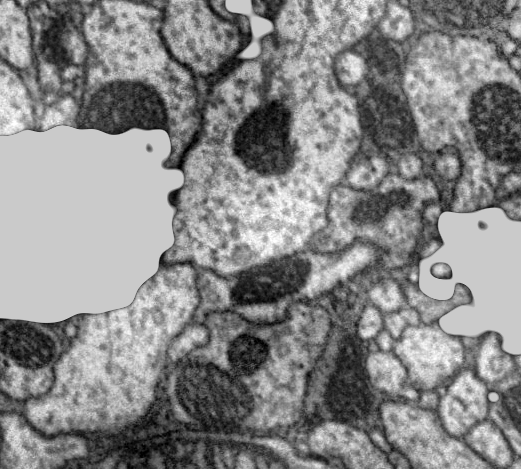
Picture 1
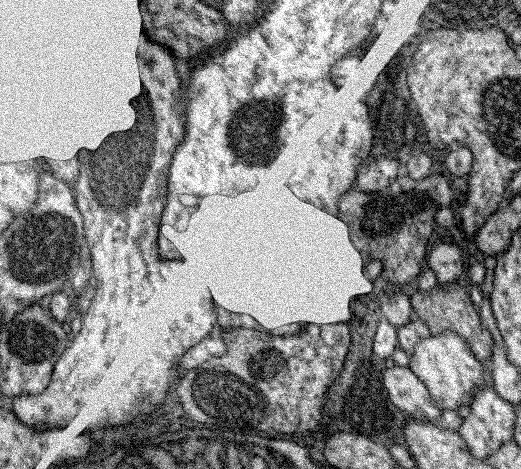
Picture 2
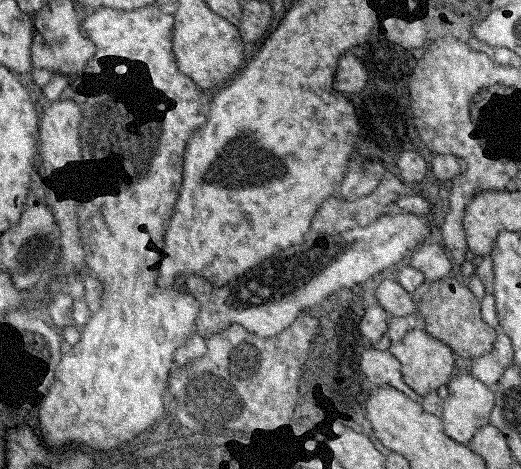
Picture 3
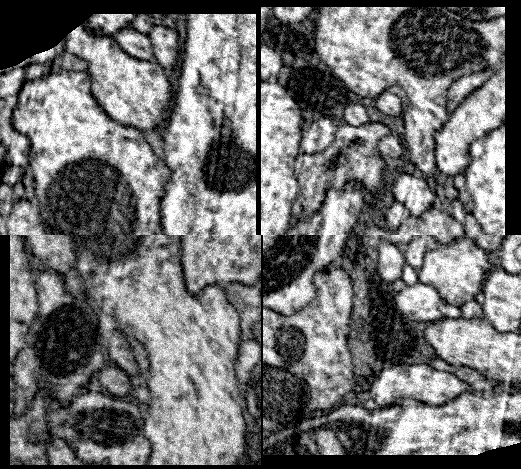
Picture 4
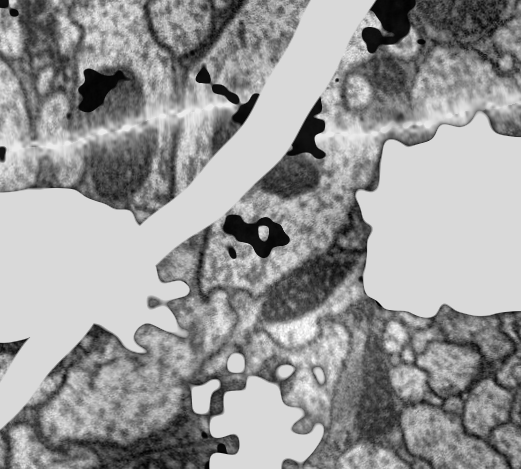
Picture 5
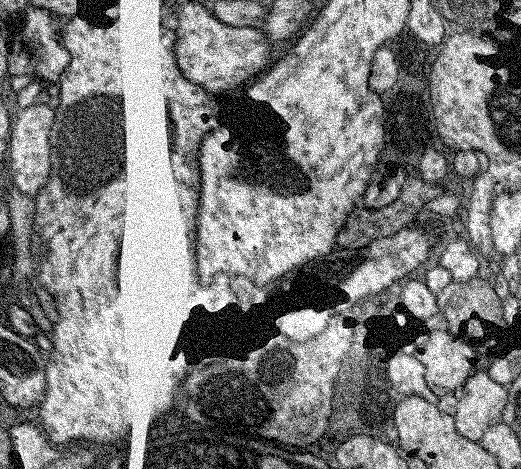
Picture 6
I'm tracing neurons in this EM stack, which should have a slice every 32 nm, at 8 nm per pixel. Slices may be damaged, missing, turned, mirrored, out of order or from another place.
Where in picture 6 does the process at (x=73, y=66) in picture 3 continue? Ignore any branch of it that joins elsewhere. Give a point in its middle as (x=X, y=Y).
(x=35, y=52)

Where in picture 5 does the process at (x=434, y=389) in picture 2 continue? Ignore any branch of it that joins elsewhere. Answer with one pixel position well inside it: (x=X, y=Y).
(x=454, y=366)

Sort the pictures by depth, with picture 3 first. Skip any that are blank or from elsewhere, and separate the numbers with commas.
3, 6, 5, 4, 1, 2

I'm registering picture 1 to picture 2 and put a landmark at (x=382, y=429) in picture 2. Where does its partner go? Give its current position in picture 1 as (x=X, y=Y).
(x=363, y=413)

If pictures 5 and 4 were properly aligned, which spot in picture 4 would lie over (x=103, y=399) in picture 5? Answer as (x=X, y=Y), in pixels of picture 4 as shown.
(x=191, y=443)

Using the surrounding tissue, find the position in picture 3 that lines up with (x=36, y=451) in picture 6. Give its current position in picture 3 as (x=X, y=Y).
(x=29, y=450)

